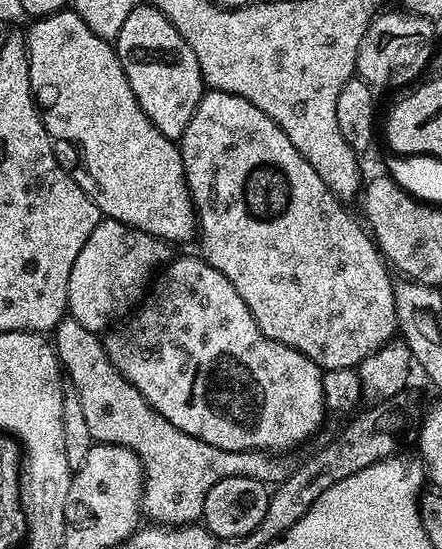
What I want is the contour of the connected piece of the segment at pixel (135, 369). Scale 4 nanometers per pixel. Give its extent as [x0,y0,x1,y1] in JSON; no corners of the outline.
[105,255,328,454]

